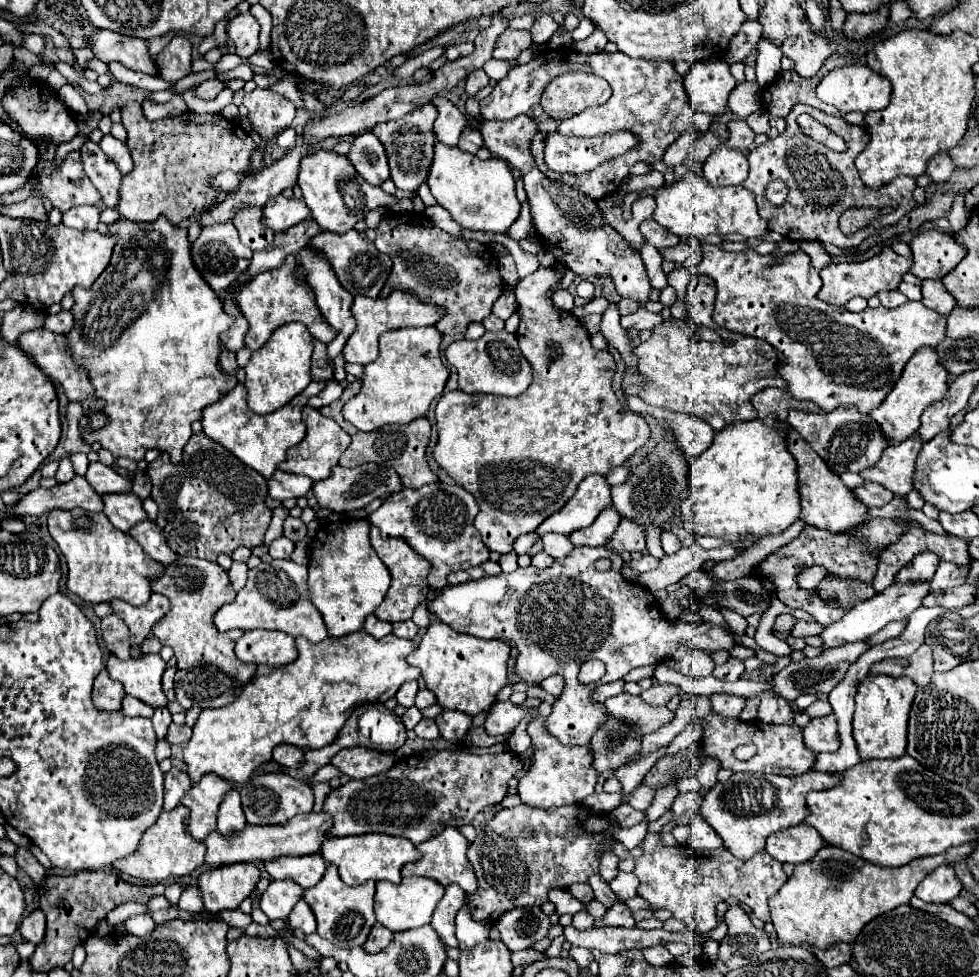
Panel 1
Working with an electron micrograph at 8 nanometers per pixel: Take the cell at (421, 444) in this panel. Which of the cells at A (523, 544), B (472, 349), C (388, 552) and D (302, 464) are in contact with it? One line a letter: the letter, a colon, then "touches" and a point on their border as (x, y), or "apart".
A: apart
B: apart
C: apart
D: touches (341, 428)

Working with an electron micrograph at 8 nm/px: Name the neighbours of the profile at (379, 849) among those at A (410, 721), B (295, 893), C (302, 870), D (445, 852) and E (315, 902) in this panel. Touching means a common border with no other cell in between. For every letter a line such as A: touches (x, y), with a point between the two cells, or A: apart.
A: apart
B: apart
C: touches (323, 858)
D: touches (413, 861)
E: touches (345, 881)

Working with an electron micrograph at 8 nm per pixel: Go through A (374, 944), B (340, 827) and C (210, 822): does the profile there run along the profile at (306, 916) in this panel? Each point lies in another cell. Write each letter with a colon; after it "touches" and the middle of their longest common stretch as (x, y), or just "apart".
A: apart
B: apart
C: apart

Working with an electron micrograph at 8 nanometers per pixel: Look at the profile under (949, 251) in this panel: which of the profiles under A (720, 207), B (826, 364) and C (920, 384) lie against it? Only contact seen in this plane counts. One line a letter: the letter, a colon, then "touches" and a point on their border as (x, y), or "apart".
A: apart
B: apart
C: apart

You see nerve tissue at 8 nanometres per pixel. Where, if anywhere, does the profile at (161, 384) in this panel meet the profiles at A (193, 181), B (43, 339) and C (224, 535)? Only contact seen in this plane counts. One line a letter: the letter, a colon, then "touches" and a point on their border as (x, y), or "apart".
A: touches (151, 221)
B: touches (87, 373)
C: touches (182, 452)

